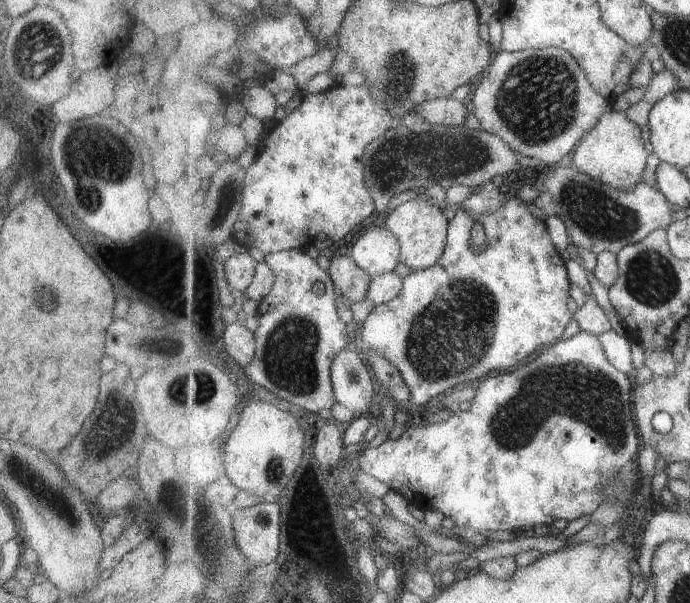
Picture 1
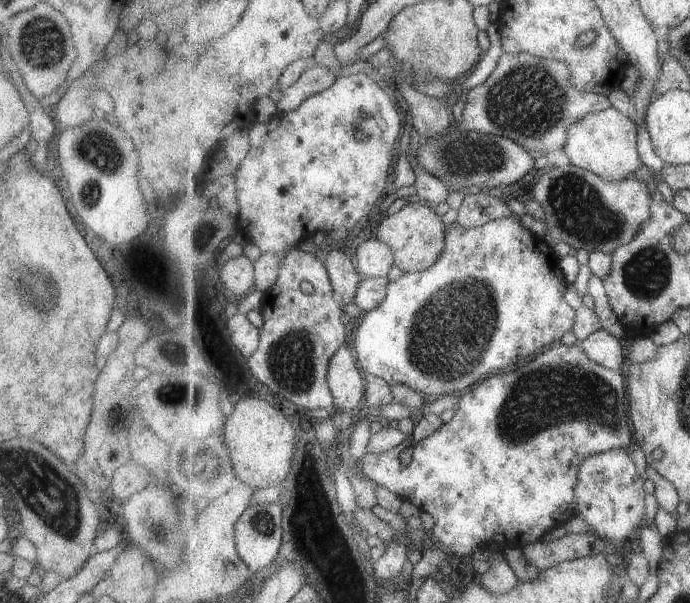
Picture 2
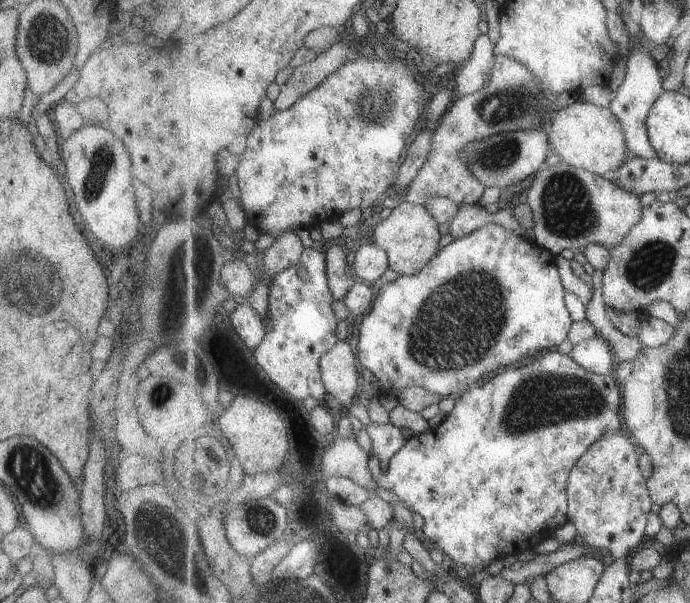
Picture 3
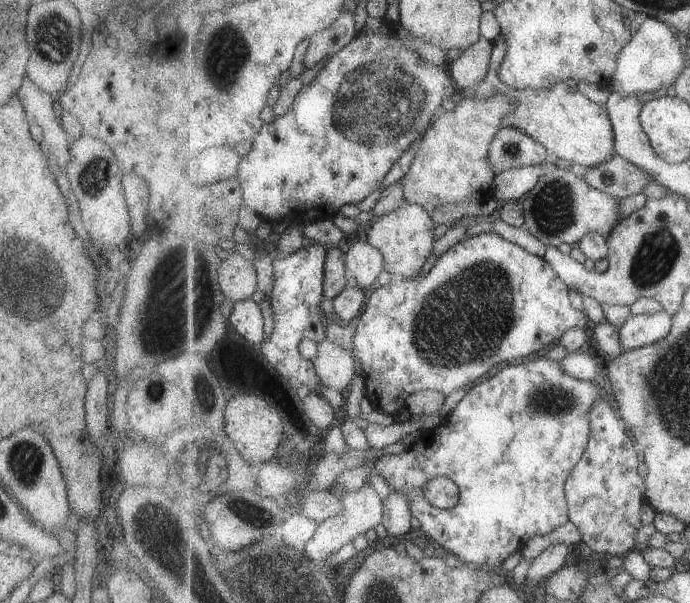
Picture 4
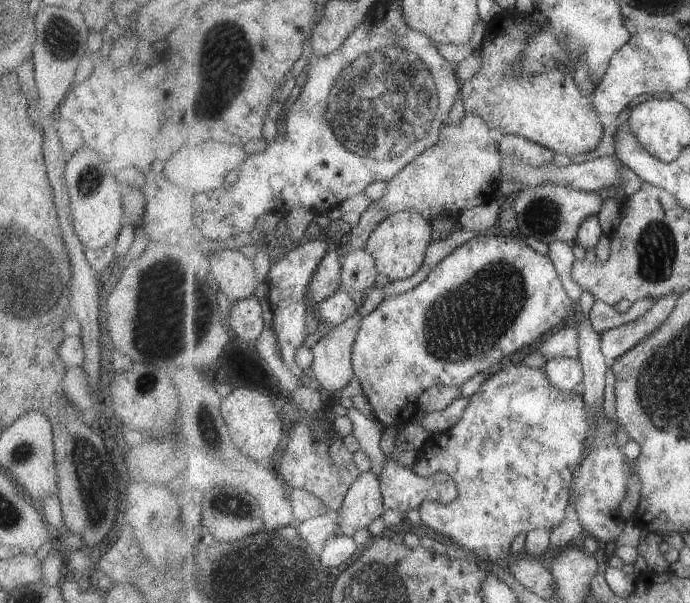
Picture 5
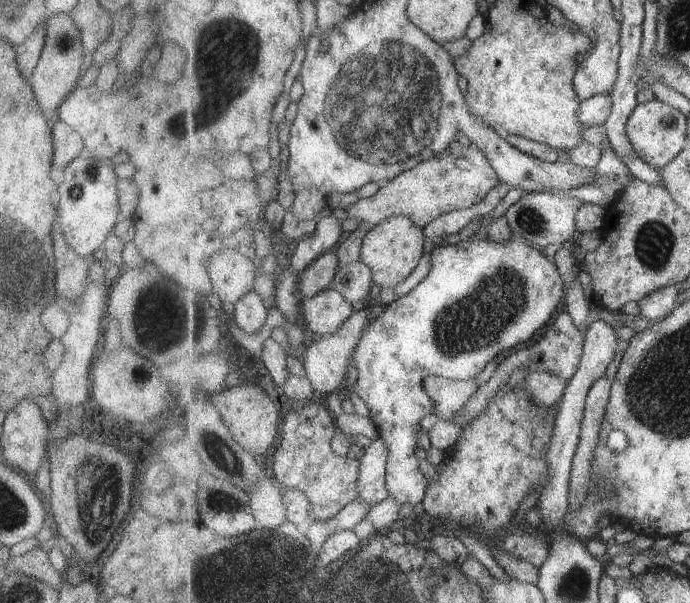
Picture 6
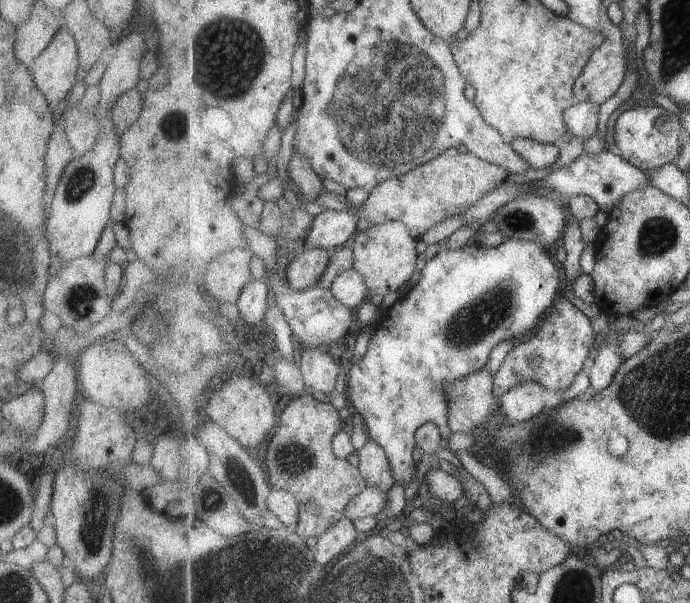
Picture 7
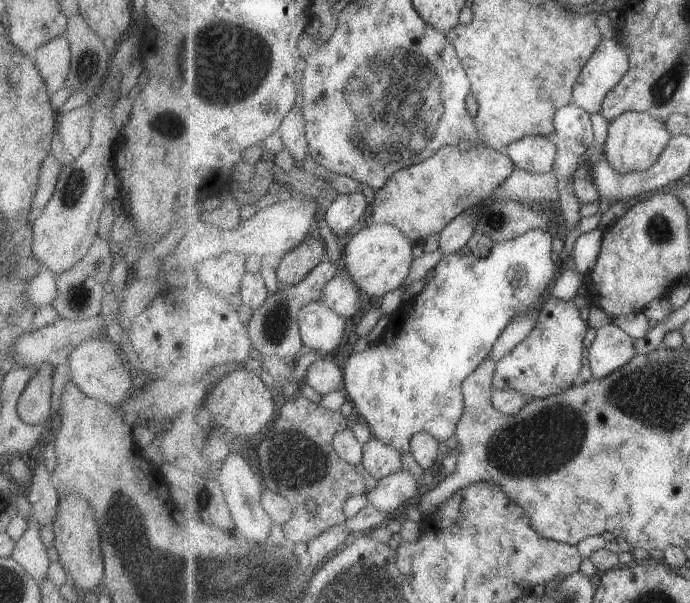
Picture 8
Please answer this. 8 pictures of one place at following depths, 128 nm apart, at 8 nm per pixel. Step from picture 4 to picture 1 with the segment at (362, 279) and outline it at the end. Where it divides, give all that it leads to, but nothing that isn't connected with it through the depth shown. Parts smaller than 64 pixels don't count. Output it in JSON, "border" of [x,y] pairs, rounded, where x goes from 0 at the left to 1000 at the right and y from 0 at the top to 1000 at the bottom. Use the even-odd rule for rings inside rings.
{"border":[[[558,370],[549,375],[538,371],[516,396],[510,408],[510,425],[538,459],[552,458],[572,448],[581,434],[581,401],[570,385],[561,381]]]}

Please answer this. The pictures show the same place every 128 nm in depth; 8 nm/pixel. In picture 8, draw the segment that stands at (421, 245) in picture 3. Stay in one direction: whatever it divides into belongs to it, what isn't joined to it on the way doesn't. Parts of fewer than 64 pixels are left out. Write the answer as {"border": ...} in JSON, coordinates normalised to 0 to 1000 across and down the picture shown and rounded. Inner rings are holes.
{"border":[[[529,368],[497,403],[500,439],[507,461],[520,481],[536,493],[552,496],[558,488],[564,489],[570,481],[575,481],[593,458],[593,448],[599,438],[600,406],[578,378],[567,371]]]}

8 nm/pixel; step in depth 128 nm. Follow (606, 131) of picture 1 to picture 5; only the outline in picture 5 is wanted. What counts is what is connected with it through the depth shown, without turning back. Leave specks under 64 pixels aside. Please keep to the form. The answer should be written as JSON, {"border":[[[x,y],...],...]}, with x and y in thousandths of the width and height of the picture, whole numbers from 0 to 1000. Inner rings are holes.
{"border":[[[748,12],[729,15],[704,40],[703,56],[696,71],[697,116],[691,116],[683,133],[670,139],[668,156],[674,189],[694,189],[714,216],[725,217],[725,224],[752,224],[800,245],[806,254],[825,260],[833,255],[855,255],[865,245],[877,212],[868,199],[868,186],[859,176],[858,161],[842,153],[836,134],[830,133],[830,121],[822,119],[817,113],[796,116],[784,126],[755,119],[752,109],[755,90],[767,76],[770,60],[775,53],[780,53],[780,58],[786,56],[786,51],[787,46],[778,36],[770,35],[767,22],[755,20]]]}

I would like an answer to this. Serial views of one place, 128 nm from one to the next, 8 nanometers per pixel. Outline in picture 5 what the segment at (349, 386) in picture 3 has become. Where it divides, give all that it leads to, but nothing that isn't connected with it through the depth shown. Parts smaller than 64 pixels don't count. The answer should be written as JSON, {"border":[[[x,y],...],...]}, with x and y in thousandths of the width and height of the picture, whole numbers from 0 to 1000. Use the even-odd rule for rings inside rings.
{"border":[[[523,517],[514,519],[509,527],[500,531],[494,537],[484,539],[471,549],[470,559],[462,562],[452,575],[452,602],[446,620],[455,632],[455,638],[461,643],[470,643],[477,650],[488,650],[497,647],[512,625],[514,614],[512,607],[512,574],[517,564],[520,547],[523,547],[526,534],[526,521]]]}

